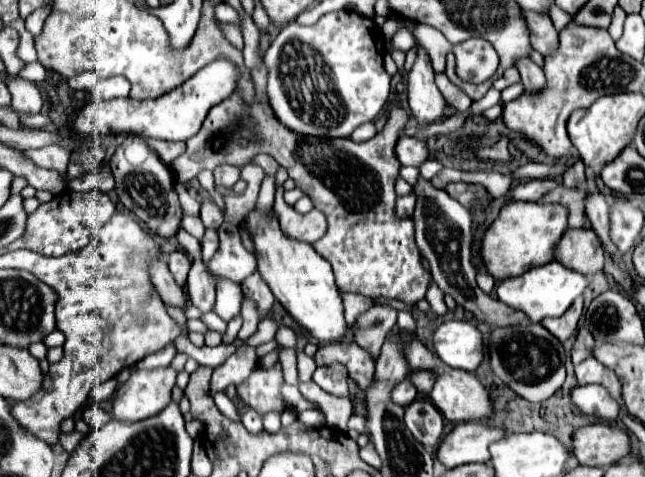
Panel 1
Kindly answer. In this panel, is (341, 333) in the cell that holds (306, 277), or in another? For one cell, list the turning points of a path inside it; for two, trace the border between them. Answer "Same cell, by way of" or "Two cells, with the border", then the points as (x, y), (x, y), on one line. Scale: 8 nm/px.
Same cell, by way of (301, 287), (320, 316)

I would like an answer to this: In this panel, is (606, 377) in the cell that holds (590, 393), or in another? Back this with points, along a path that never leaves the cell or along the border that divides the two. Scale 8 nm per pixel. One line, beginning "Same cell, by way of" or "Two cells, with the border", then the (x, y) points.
Two cells, with the border (578, 385), (601, 384), (601, 386), (607, 388), (607, 390), (617, 399), (617, 402), (619, 402), (620, 407), (622, 409)

